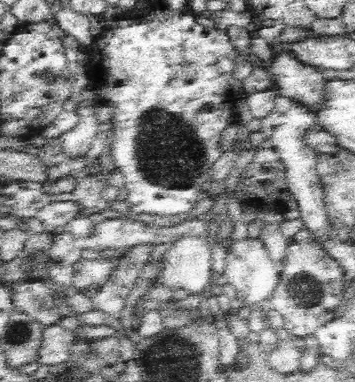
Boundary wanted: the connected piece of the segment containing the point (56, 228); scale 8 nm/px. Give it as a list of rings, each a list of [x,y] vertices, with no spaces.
[[[72,201],[51,202],[36,212],[36,217],[42,222],[43,234],[47,237],[61,235],[65,230],[65,224],[78,216],[78,205]]]

